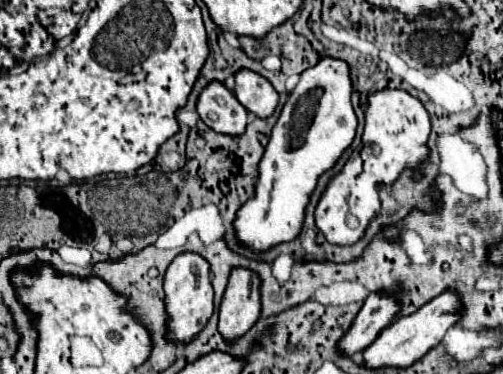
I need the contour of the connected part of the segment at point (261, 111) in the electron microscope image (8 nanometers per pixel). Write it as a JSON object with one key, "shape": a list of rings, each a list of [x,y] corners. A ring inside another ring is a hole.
{"shape":[[[239,69],[235,73],[235,97],[239,103],[257,117],[269,117],[277,107],[277,91],[273,85],[251,69]]]}

